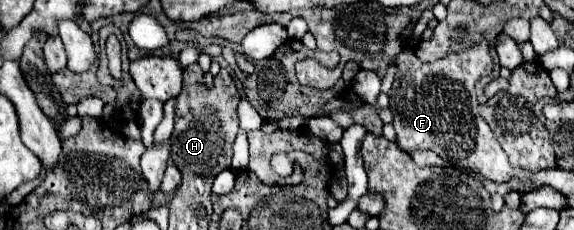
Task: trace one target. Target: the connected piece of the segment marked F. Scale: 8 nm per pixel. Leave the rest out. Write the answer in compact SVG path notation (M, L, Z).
M480 41L468 49L452 51L436 63L420 63L410 47L402 49L396 61L394 85L388 93L396 129L394 143L406 153L414 149L436 151L452 165L466 167L494 183L506 183L512 177L530 179L528 173L510 167L498 137L494 137L494 131L478 113L474 85L480 77L490 75L492 69L492 51L486 41Z

